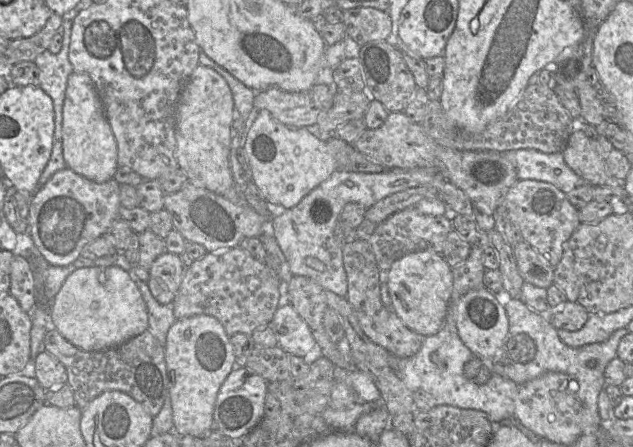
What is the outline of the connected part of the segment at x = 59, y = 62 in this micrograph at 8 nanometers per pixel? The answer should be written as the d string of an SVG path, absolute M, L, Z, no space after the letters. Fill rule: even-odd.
M63 20L62 47L59 53L52 54L49 49L39 54L34 63L37 65L39 87L52 99L54 106L54 141L62 141L63 104L66 95L67 80L74 71L69 61L73 20Z

